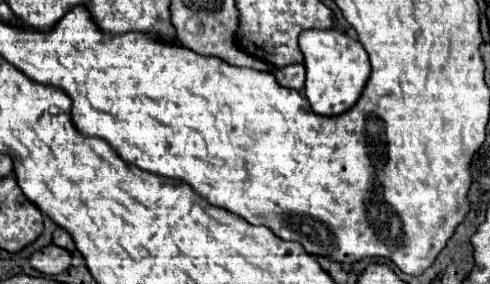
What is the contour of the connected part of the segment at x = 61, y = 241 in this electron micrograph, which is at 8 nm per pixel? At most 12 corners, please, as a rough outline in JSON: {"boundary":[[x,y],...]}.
{"boundary":[[56,229],[52,243],[70,253],[76,251],[72,237],[64,229]]}

